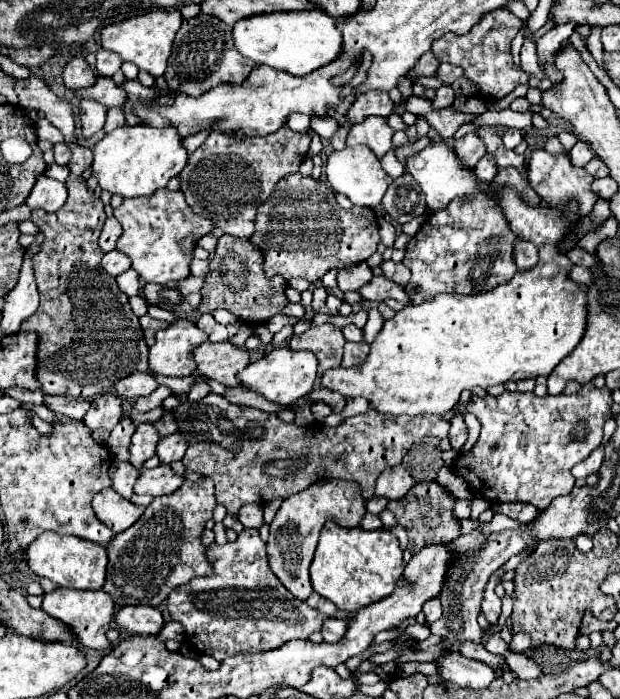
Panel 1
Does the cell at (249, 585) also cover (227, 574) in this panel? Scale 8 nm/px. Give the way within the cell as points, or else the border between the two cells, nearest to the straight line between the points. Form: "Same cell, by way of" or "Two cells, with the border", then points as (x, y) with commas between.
Same cell, by way of (245, 583)

